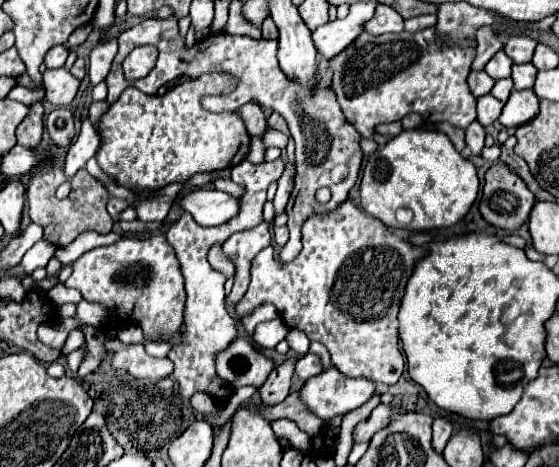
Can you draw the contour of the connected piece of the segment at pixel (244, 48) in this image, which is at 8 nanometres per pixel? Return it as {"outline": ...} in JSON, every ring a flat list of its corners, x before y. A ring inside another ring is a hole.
{"outline":[[174,17,164,21,148,19,118,37,118,53,110,75,106,77,106,83,108,83,106,99,108,103,114,103,126,87,136,87,146,95,156,95,160,85,166,85,176,77,188,75,190,79,196,79,204,73,226,71,238,79,236,89,228,95,210,97,210,99,250,99,278,111,286,119,292,139,296,141,296,177,294,177,294,191,292,191,294,205,286,209,290,241,282,247,279,257,280,263,290,263,302,251,302,223,312,213,334,211,348,197,348,191,358,181,358,171,360,171,364,153,360,149,362,135,350,123,346,123,344,113,336,101,336,93,330,87,326,89,318,87,320,73,328,69,328,61,318,53,318,71,312,83,294,83,280,69,276,59,276,47,278,43,272,39,256,41,246,35,230,35,230,33,212,33,204,41,198,41,192,47,186,47,186,39,180,37,178,21],[140,45,156,45,158,49,156,67,144,79,126,81,122,75,122,61,134,47,140,47],[292,85,294,85,294,93,292,93],[320,187,328,187,332,191,332,199,326,205,314,199,314,193]]}

